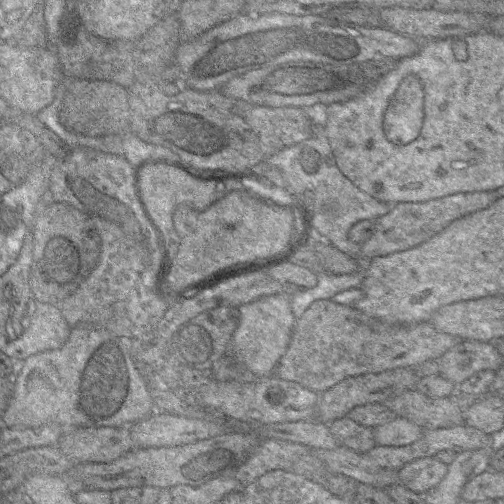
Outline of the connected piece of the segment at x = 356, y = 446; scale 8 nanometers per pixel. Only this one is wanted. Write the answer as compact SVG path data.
M347 416L329 424L332 435L340 444L357 453L367 454L377 446L373 428L360 425Z

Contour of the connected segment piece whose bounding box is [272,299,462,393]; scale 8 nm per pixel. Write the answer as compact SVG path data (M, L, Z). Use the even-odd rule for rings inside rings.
M330 299L317 300L296 320L288 349L272 376L296 382L309 390L322 393L350 377L397 368L415 368L426 361L438 360L461 341L457 336L436 330L429 322L391 325L369 317L352 305L341 305Z

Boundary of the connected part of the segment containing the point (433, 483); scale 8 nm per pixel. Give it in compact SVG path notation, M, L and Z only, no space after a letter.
M426 457L407 463L398 471L399 483L425 495L438 486L448 472L448 465L435 457Z

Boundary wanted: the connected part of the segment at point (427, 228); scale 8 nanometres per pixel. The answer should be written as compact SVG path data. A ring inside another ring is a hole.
M493 191L456 193L424 202L400 202L391 211L374 220L372 235L360 247L360 261L369 262L375 257L408 250L427 241L453 221L485 209L493 204L498 196Z

